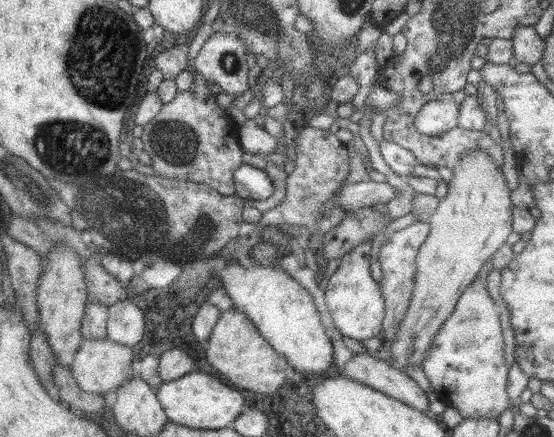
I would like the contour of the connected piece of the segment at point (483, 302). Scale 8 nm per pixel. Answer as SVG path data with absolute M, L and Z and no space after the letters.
M475 278L461 294L451 317L437 331L421 364L434 392L447 403L447 407L460 412L463 420L497 420L513 409L507 394L510 365L504 357L499 315L499 308L489 296L486 283Z

